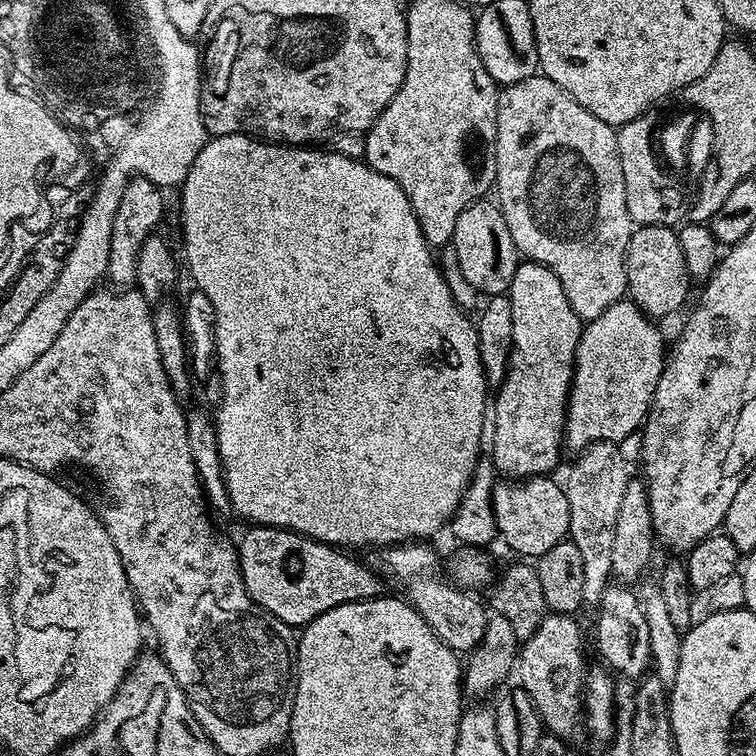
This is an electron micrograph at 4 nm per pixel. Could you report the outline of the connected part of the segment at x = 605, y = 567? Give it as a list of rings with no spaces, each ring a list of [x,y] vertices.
[[[613,441],[595,442],[577,456],[578,460],[564,479],[570,504],[568,538],[581,552],[582,566],[585,567],[585,581],[582,582],[584,604],[594,608],[599,605],[612,578],[611,546],[614,543],[619,507],[622,506],[622,497],[628,489],[630,466],[622,460],[619,445]]]

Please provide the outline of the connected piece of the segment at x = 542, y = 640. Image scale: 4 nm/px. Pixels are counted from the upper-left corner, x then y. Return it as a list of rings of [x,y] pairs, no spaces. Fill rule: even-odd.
[[[548,614],[534,630],[529,640],[523,641],[518,652],[519,687],[530,694],[530,702],[540,715],[540,721],[553,736],[568,738],[582,718],[582,691],[585,689],[586,663],[580,628],[568,614]]]

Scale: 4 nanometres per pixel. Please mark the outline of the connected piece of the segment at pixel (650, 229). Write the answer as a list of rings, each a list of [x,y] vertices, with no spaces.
[[[662,224],[635,227],[624,255],[628,279],[627,295],[649,318],[668,316],[671,312],[678,311],[688,300],[690,277],[686,270],[685,255],[682,254],[679,233],[671,228]]]

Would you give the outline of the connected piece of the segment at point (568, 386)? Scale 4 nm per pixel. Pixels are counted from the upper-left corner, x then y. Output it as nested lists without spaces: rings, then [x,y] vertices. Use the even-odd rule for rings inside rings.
[[[521,262],[516,265],[516,273],[512,279],[512,285],[506,293],[510,302],[510,314],[512,315],[512,350],[508,354],[508,372],[504,376],[504,381],[499,384],[497,394],[494,396],[494,403],[490,408],[490,424],[496,429],[492,432],[492,449],[490,455],[492,464],[496,467],[497,473],[501,477],[511,478],[513,481],[527,480],[533,476],[548,476],[560,460],[560,444],[565,443],[564,438],[564,421],[568,419],[568,393],[572,390],[572,374],[576,367],[576,343],[580,341],[582,331],[582,321],[578,318],[578,314],[574,314],[574,310],[570,310],[570,302],[566,302],[566,290],[562,290],[562,282],[558,282],[558,278],[546,266],[534,264],[531,262]]]

